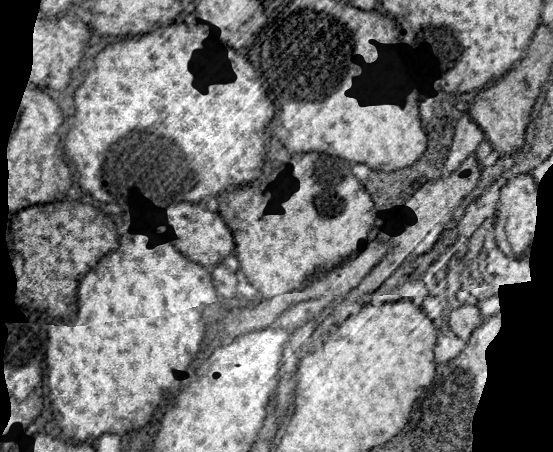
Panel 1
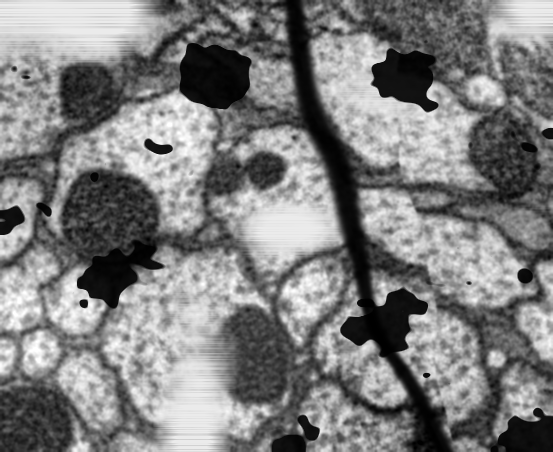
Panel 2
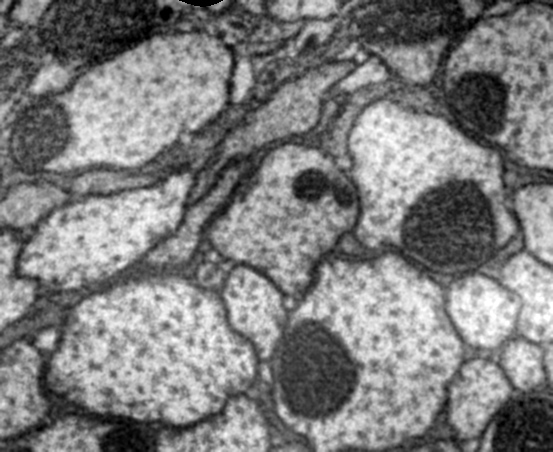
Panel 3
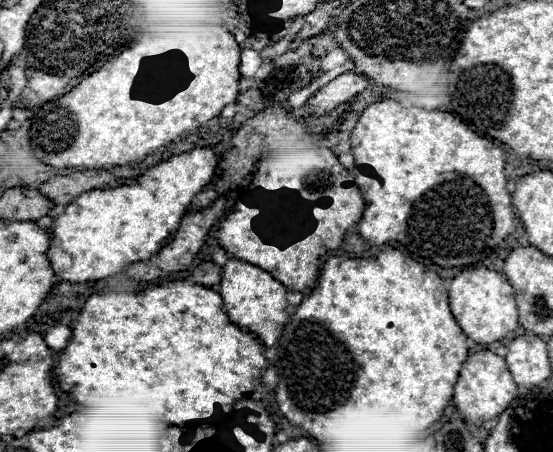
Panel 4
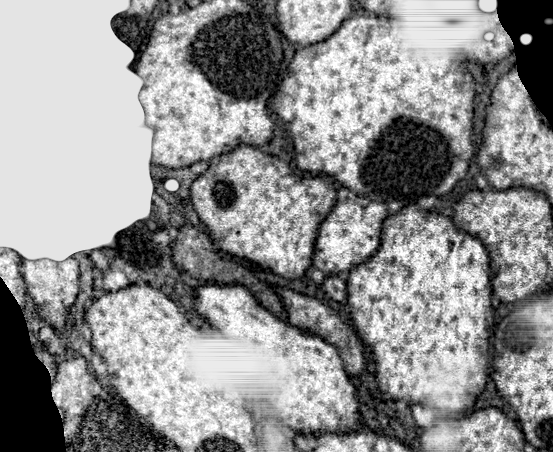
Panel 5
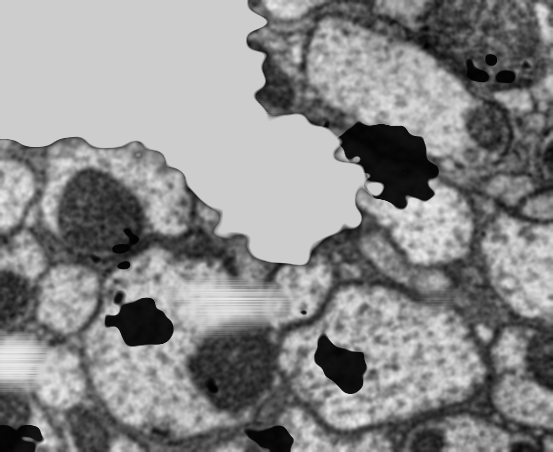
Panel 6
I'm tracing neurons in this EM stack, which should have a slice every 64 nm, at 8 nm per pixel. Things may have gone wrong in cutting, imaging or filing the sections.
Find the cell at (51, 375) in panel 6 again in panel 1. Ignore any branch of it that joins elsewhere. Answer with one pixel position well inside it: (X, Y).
(141, 7)

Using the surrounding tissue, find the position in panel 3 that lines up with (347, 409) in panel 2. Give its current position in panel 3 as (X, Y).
(217, 425)

